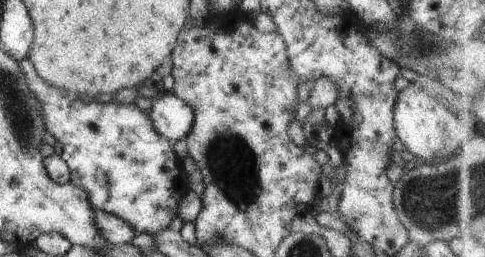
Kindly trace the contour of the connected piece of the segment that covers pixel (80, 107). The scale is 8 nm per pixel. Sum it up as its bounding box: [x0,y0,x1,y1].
[18,57,190,236]

